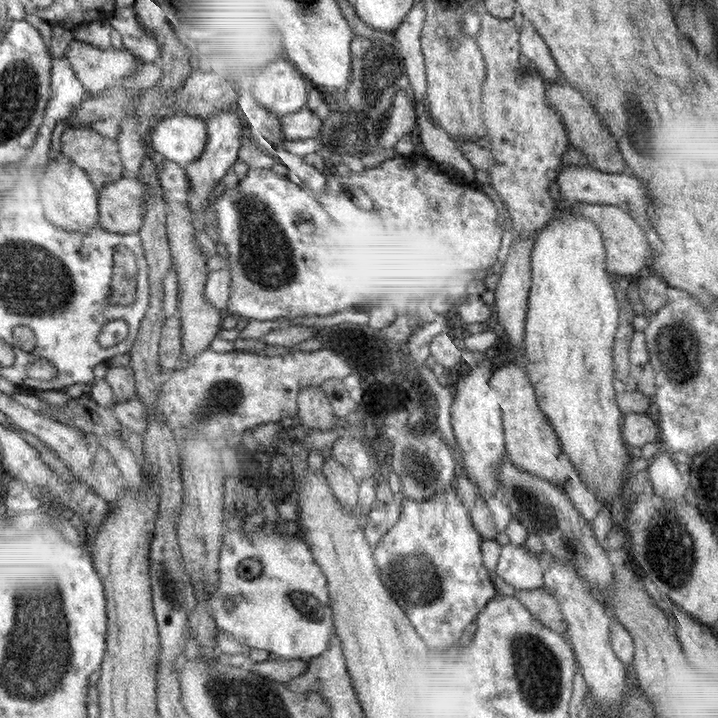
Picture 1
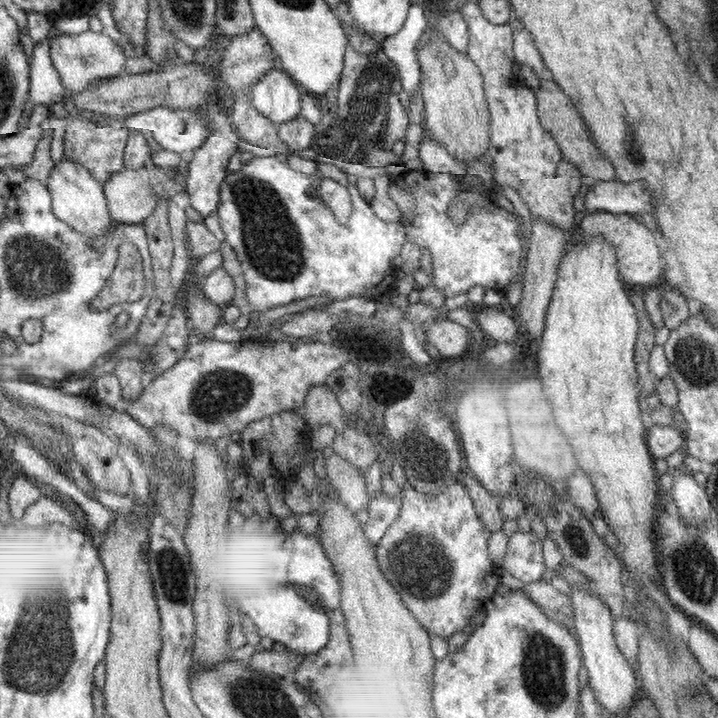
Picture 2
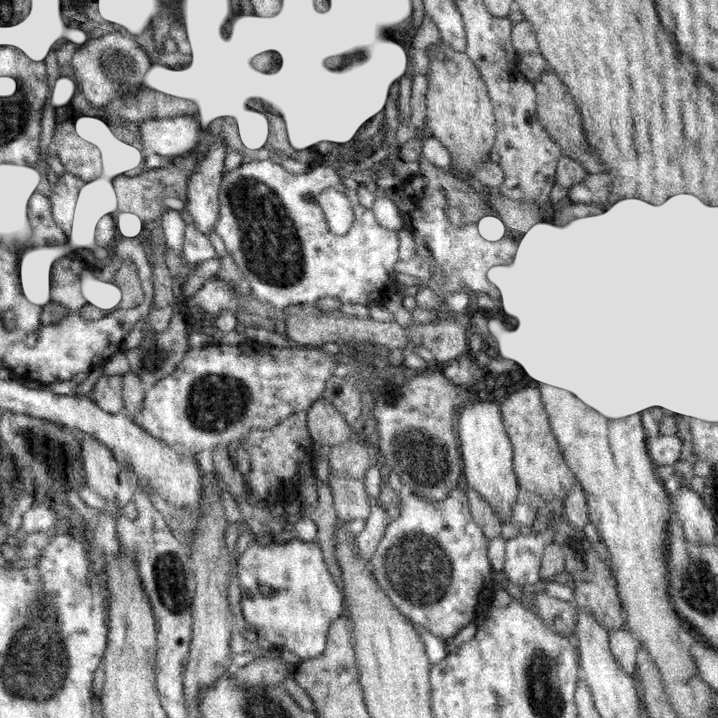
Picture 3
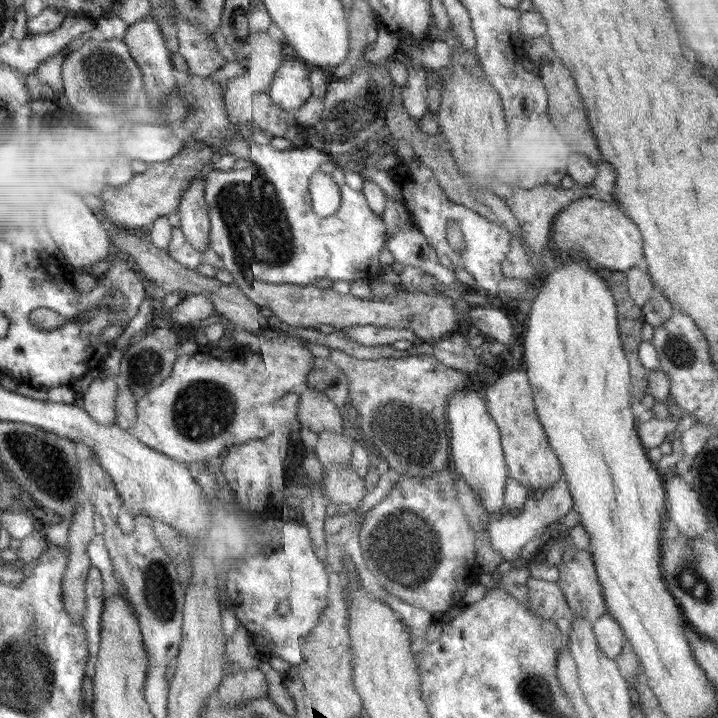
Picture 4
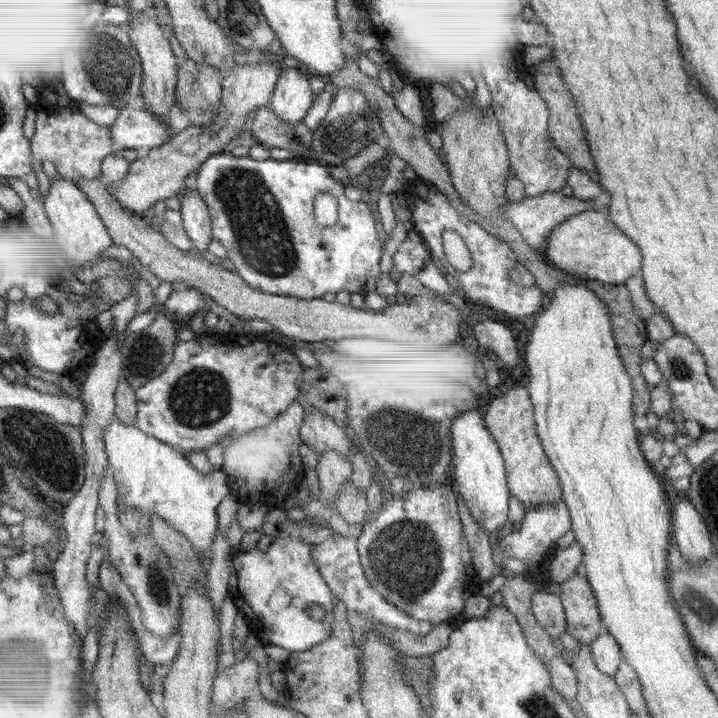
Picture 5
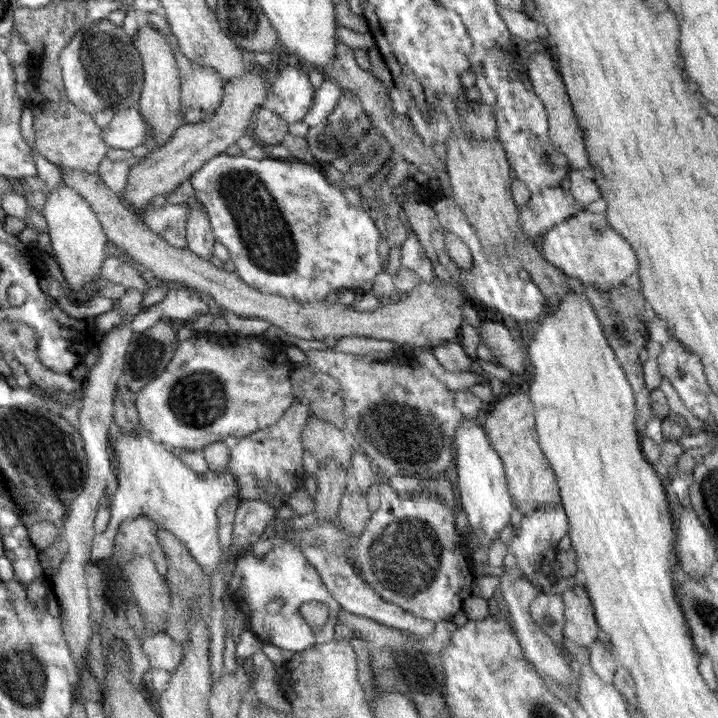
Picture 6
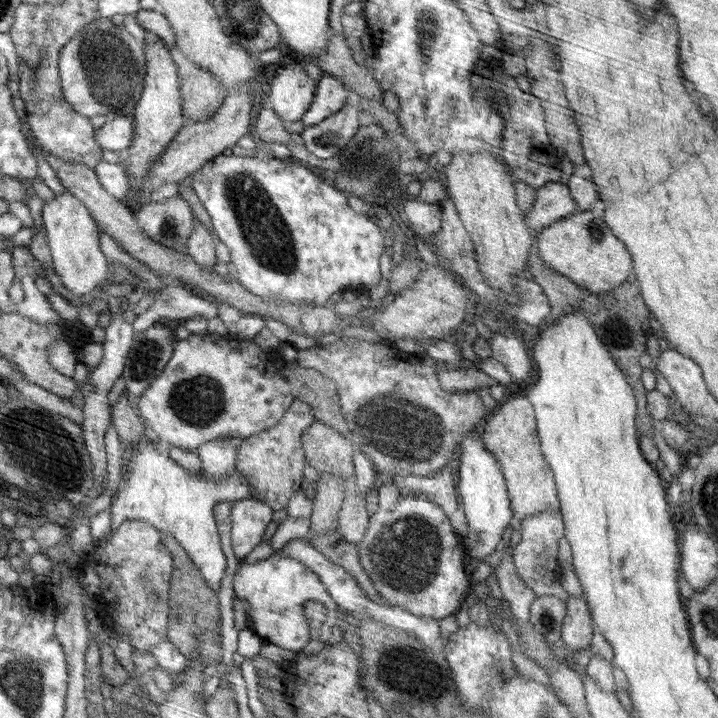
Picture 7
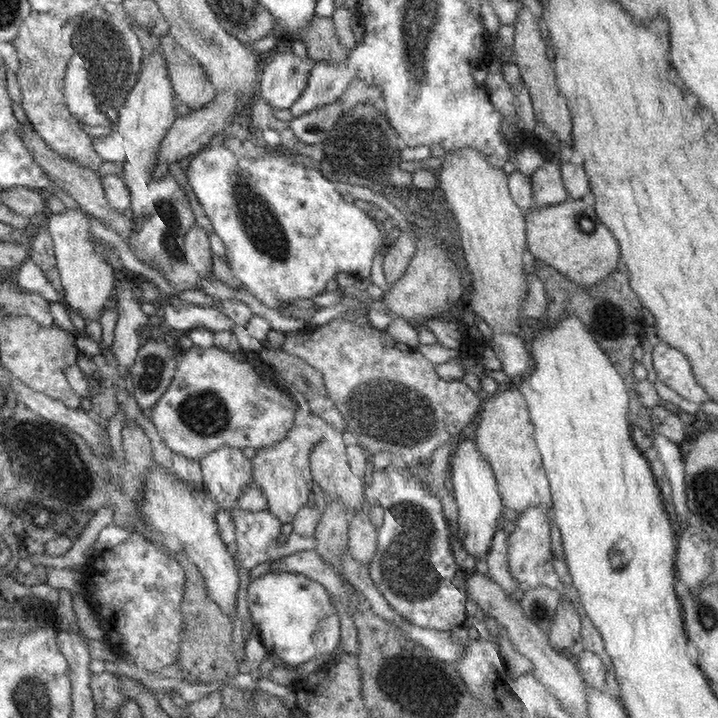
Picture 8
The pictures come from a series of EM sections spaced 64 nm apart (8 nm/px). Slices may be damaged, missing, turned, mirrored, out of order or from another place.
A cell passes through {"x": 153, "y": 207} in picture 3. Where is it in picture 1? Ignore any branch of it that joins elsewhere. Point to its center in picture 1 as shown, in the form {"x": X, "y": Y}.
{"x": 123, "y": 205}

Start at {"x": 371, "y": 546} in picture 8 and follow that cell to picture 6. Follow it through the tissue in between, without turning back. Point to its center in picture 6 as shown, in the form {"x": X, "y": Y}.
{"x": 354, "y": 510}

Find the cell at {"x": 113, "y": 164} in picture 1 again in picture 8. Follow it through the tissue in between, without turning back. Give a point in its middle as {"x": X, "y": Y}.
{"x": 45, "y": 45}

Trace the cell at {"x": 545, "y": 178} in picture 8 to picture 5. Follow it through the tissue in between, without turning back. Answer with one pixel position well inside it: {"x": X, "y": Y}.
{"x": 536, "y": 217}

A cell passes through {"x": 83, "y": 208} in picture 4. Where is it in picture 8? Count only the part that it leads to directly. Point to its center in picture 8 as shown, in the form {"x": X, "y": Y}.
{"x": 88, "y": 281}

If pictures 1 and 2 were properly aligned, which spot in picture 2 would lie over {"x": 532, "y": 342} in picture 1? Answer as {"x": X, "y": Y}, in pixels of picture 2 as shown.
{"x": 553, "y": 351}

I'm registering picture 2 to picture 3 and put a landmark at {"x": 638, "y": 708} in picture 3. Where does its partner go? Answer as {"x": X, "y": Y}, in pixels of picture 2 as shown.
{"x": 640, "y": 702}

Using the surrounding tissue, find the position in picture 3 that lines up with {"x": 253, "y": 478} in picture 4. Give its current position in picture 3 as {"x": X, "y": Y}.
{"x": 263, "y": 471}

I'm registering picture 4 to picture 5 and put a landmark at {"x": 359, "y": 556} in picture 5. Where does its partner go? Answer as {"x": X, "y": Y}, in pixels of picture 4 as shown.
{"x": 358, "y": 543}

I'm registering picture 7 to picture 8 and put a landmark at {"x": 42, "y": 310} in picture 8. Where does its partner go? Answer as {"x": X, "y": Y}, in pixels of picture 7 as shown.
{"x": 34, "y": 299}

